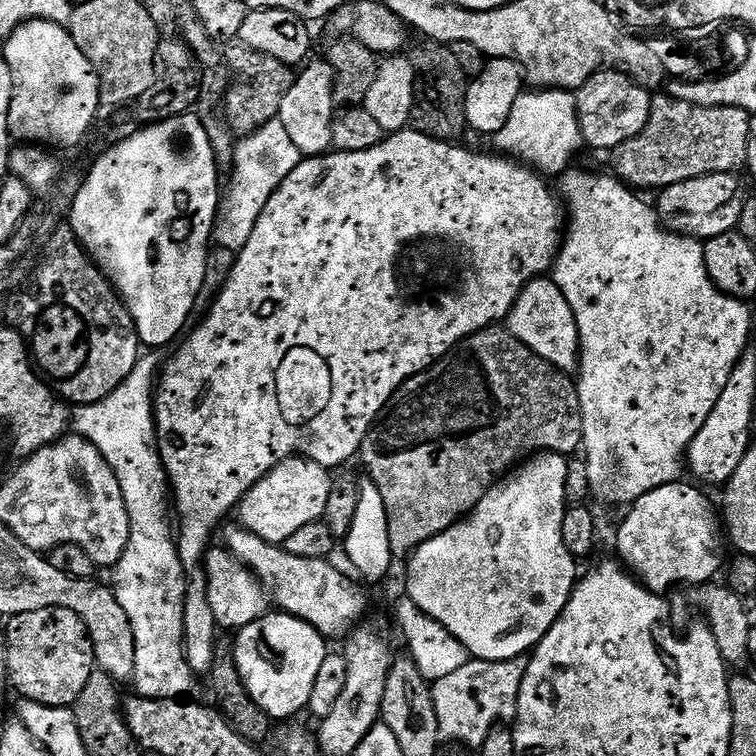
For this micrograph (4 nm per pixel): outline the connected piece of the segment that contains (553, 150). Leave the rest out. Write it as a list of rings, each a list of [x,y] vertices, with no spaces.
[[[525,90],[520,93],[506,126],[494,133],[495,151],[515,158],[536,169],[541,174],[569,171],[572,159],[585,147],[582,130],[578,126],[576,93],[572,90]]]

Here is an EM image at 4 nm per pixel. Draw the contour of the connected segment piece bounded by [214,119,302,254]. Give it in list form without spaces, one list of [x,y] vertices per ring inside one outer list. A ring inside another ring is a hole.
[[[279,119],[266,122],[258,131],[245,135],[237,143],[236,157],[230,169],[232,186],[226,192],[226,203],[218,213],[214,229],[214,244],[225,248],[231,254],[238,254],[250,242],[250,234],[254,234],[254,226],[258,226],[258,218],[262,218],[262,210],[266,210],[266,202],[286,182],[290,170],[294,170],[302,159],[301,152],[288,131]]]

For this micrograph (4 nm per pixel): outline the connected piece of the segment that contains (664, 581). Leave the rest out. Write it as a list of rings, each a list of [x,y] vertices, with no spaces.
[[[663,484],[646,494],[642,494],[637,500],[633,500],[620,529],[616,532],[616,548],[619,559],[630,569],[633,576],[649,588],[651,592],[661,594],[667,593],[667,588],[675,584],[692,584],[691,586],[703,586],[715,581],[716,575],[721,575],[726,564],[724,546],[726,548],[726,532],[722,527],[721,517],[718,515],[718,508],[712,505],[702,493],[695,488],[697,485],[684,484]]]

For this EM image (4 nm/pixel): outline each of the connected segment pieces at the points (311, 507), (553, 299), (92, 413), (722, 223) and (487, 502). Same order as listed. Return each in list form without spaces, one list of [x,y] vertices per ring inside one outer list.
[[[285,462],[275,468],[273,472],[267,472],[260,481],[254,485],[238,505],[240,512],[239,523],[252,532],[257,532],[266,542],[283,545],[286,538],[290,538],[296,531],[302,530],[302,526],[310,526],[310,522],[320,520],[326,510],[327,498],[330,489],[329,469],[321,464],[311,462]]]
[[[551,278],[531,280],[522,290],[518,302],[513,306],[511,314],[506,317],[507,331],[518,338],[534,354],[546,358],[560,371],[569,374],[577,371],[580,362],[580,335],[574,318],[574,310],[570,310],[570,302],[558,290],[556,281]]]
[[[144,354],[141,355],[140,361],[134,366],[134,370],[130,370],[130,378],[126,378],[126,382],[122,382],[122,386],[118,386],[118,390],[114,390],[106,398],[102,398],[102,402],[94,402],[93,404],[79,405],[71,413],[70,424],[74,429],[75,435],[84,436],[93,446],[102,454],[102,458],[106,458],[106,462],[110,466],[110,470],[114,470],[114,474],[118,478],[118,486],[122,490],[122,498],[126,502],[126,510],[130,518],[130,538],[126,542],[126,550],[122,554],[122,558],[111,569],[110,587],[115,592],[118,602],[122,606],[122,610],[126,610],[126,618],[130,618],[130,626],[134,630],[134,642],[136,649],[134,650],[134,664],[136,666],[136,675],[134,677],[135,691],[142,696],[149,696],[151,700],[179,700],[187,697],[188,692],[192,688],[192,679],[194,673],[188,664],[188,659],[184,653],[184,599],[186,598],[186,582],[184,581],[184,564],[180,561],[180,549],[177,541],[174,539],[174,528],[168,525],[168,502],[170,506],[170,488],[162,479],[162,473],[165,471],[166,465],[160,461],[160,449],[156,447],[156,409],[154,407],[154,393],[158,383],[158,373],[162,368],[162,360],[159,355]]]
[[[723,172],[671,184],[659,193],[660,201],[655,201],[654,204],[660,214],[661,225],[670,232],[694,236],[701,242],[718,238],[718,234],[737,231],[746,203],[746,191],[740,185],[740,178],[731,172]]]
[[[540,452],[525,459],[519,467],[493,483],[489,492],[477,502],[473,512],[469,512],[464,519],[447,528],[442,534],[422,542],[422,546],[418,546],[407,561],[407,564],[409,563],[407,599],[414,601],[426,615],[437,620],[443,628],[450,630],[450,634],[454,634],[454,638],[458,638],[458,642],[466,646],[469,657],[477,660],[508,660],[531,653],[568,605],[568,599],[572,596],[572,589],[576,587],[578,579],[578,571],[576,572],[578,560],[570,554],[570,550],[566,550],[566,542],[562,542],[567,465],[568,460],[558,452]]]

